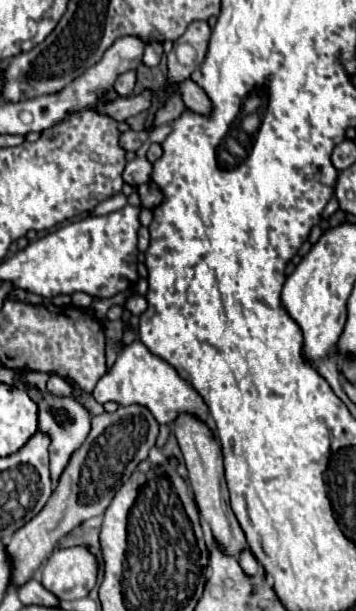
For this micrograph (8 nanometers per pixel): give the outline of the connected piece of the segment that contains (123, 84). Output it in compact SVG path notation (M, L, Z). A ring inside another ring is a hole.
M127 70L125 74L121 74L121 78L117 78L113 88L119 96L129 96L133 92L135 80L137 80L137 70Z

